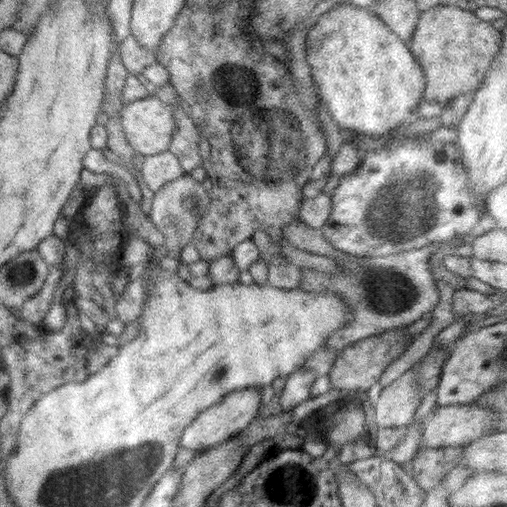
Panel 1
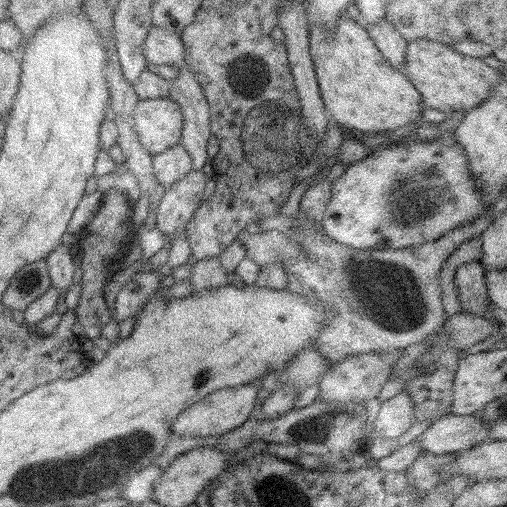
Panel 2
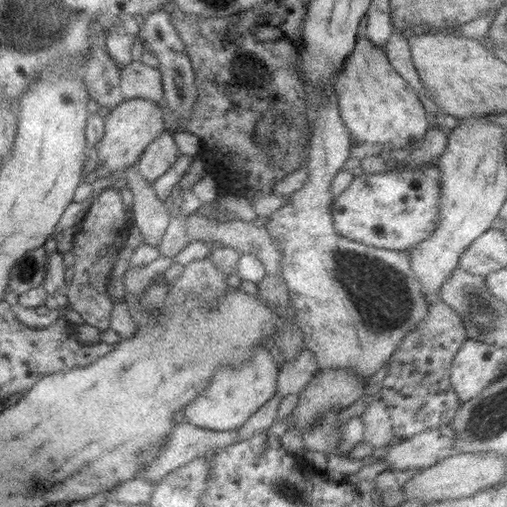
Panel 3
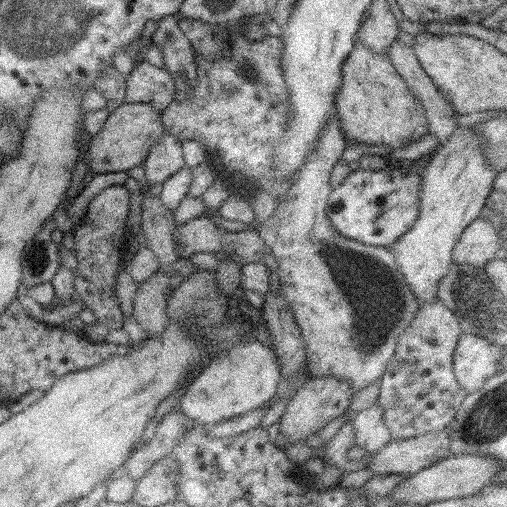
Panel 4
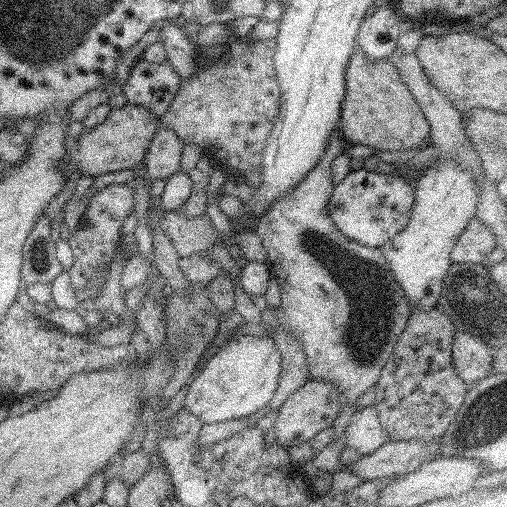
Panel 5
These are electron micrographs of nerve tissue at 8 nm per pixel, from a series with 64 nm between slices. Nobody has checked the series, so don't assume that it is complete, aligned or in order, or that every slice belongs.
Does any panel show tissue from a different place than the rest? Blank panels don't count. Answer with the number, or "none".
none

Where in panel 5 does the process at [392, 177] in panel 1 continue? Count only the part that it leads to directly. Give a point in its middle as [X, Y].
[369, 208]

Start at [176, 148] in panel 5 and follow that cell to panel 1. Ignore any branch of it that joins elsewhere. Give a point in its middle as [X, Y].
[161, 167]

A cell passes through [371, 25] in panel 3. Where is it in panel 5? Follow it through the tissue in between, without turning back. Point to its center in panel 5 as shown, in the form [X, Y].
[378, 36]

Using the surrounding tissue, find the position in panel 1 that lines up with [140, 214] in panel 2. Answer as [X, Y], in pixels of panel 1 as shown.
[136, 211]

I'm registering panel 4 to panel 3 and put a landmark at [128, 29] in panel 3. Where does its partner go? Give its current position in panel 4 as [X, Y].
[136, 32]

